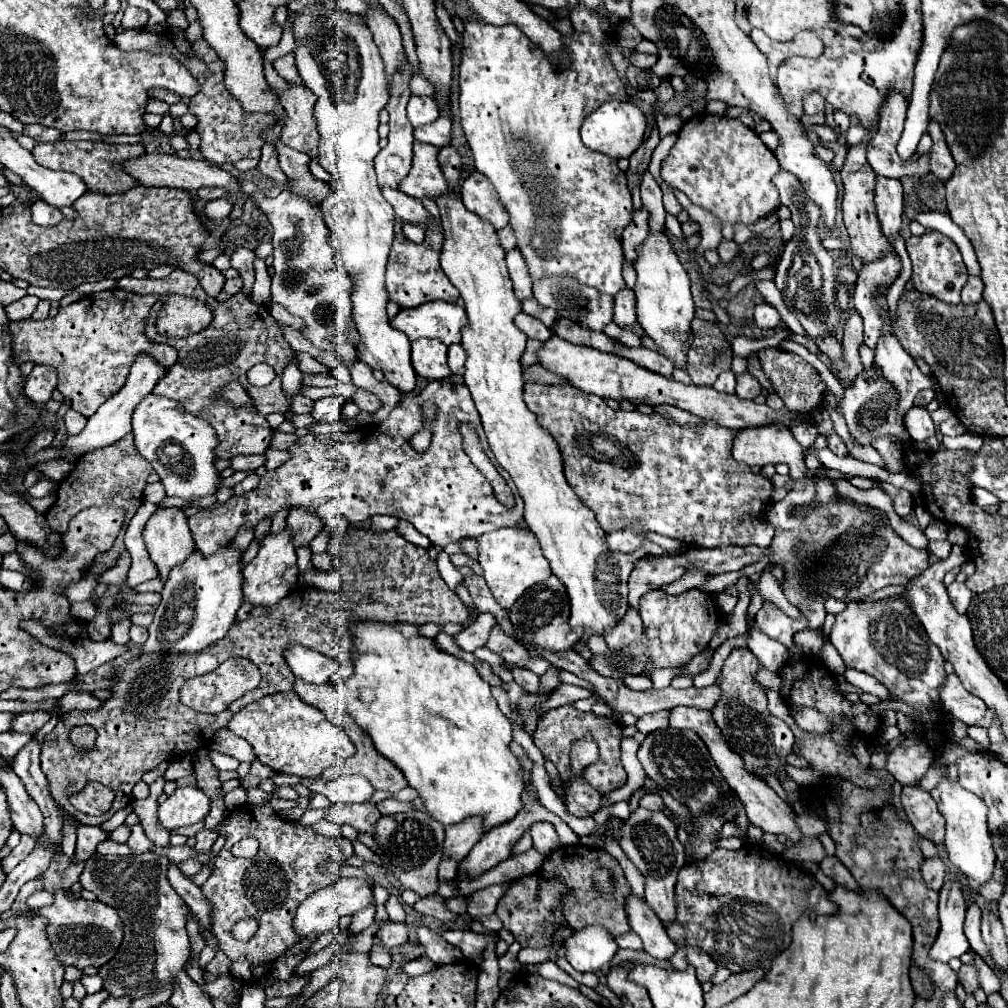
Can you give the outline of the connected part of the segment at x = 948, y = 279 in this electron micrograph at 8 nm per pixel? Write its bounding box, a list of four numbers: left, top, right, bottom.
[906,231,968,303]

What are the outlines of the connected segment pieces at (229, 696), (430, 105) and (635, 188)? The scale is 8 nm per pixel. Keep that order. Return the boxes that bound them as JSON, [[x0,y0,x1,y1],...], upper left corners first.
[[180,657,260,715],[406,95,440,127],[626,129,660,207]]

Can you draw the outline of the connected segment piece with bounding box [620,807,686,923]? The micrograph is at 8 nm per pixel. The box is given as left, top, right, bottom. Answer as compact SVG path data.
M638 807L628 821L624 821L624 841L620 841L624 853L646 877L646 903L658 915L662 923L672 923L676 919L674 885L678 871L686 865L684 845L676 839L676 825L662 811L648 811Z

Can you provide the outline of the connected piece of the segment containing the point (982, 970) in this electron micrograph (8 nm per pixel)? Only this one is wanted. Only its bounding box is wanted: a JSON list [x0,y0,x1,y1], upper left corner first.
[972,955,1000,995]

